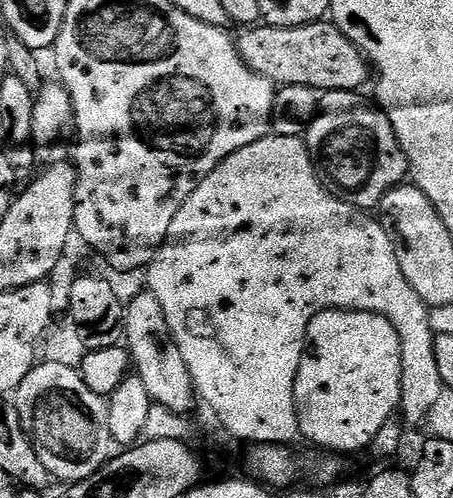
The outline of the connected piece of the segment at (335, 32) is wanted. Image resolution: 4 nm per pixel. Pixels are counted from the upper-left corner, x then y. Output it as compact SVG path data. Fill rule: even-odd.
M320 21L300 27L268 27L251 25L243 36L238 36L237 46L243 60L251 69L270 79L279 87L305 85L317 92L354 91L367 83L369 60L357 45L341 33L331 21Z

